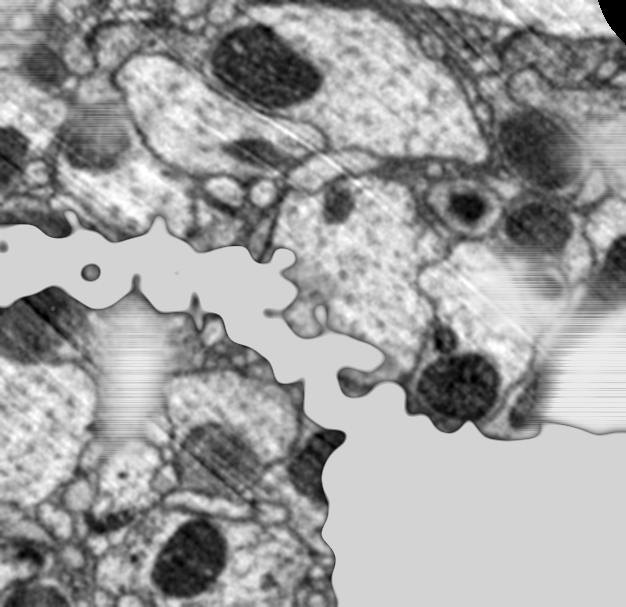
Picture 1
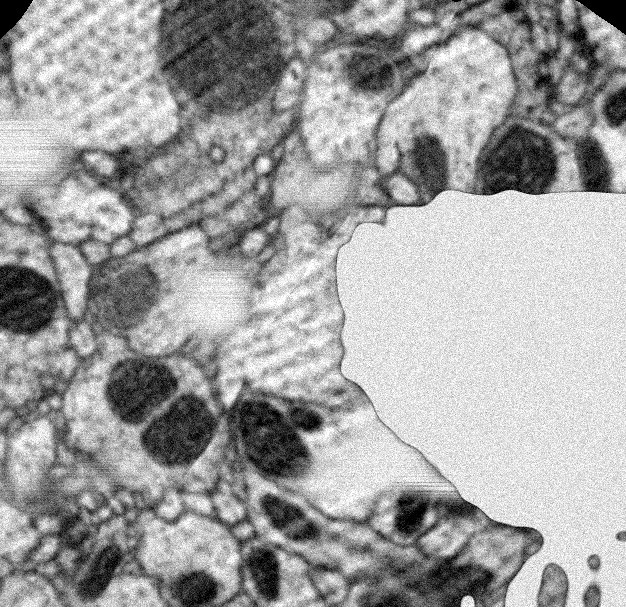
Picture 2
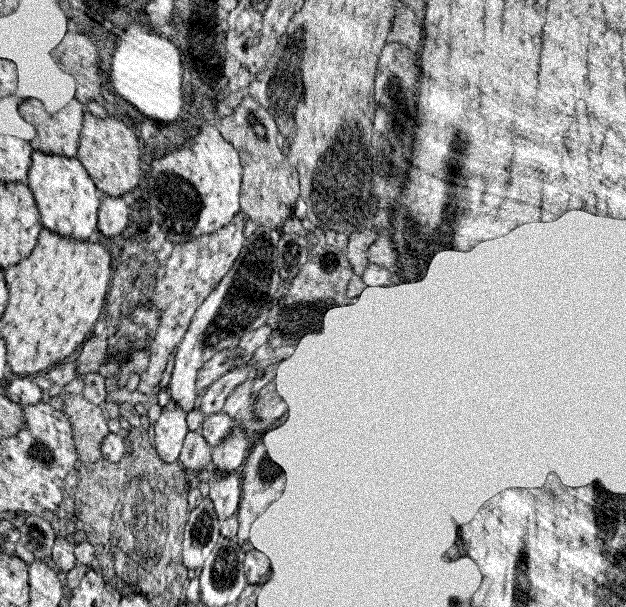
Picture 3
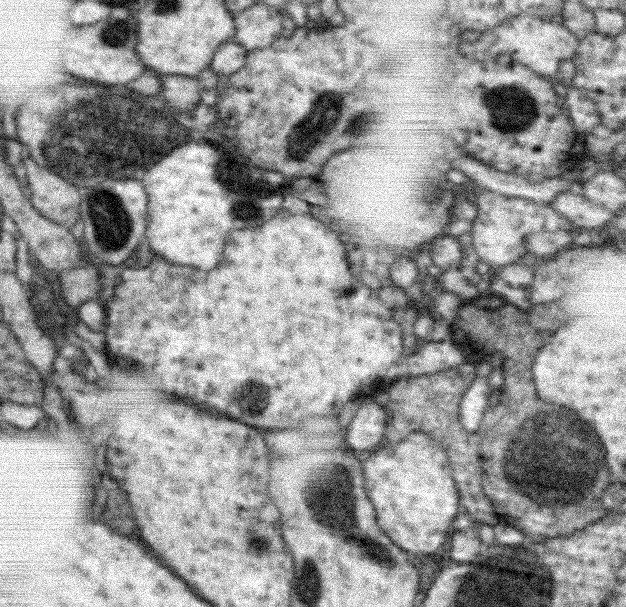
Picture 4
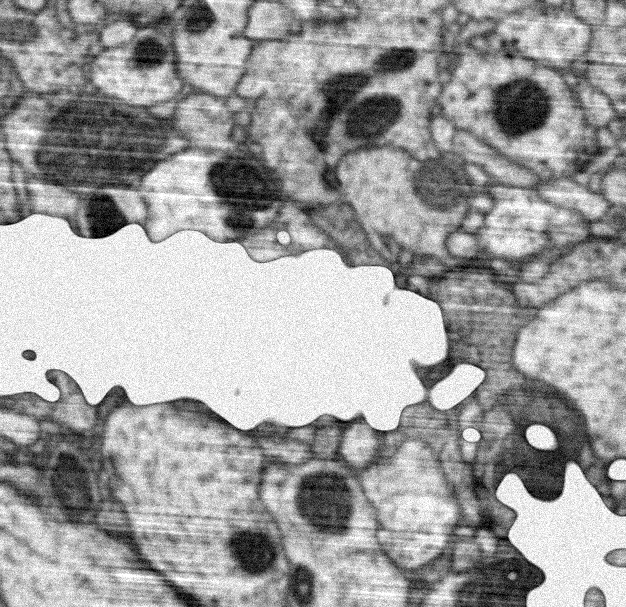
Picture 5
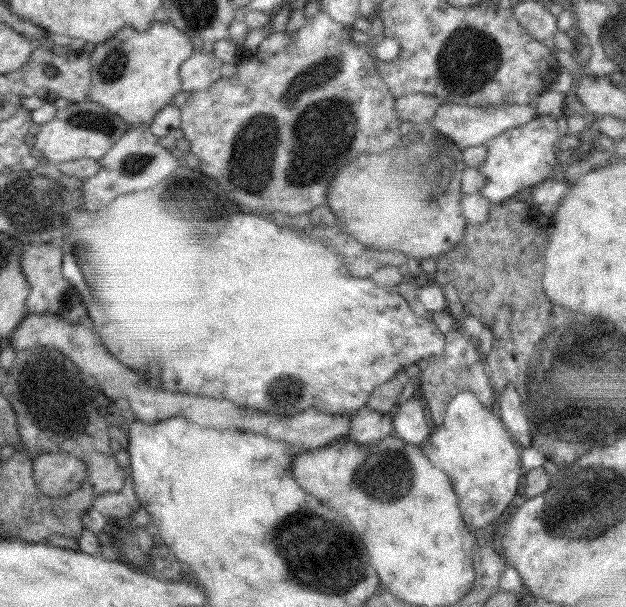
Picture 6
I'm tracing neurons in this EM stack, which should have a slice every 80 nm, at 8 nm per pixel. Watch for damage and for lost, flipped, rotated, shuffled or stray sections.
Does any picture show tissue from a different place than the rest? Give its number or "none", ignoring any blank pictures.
3

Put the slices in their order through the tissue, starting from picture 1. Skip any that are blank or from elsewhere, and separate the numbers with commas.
1, 2, 6, 5, 4

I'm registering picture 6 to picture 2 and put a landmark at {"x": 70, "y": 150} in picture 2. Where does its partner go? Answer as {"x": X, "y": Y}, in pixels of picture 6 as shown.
{"x": 582, "y": 172}

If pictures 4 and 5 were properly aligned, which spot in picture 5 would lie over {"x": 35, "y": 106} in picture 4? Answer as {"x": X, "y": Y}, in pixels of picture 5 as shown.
{"x": 29, "y": 115}

